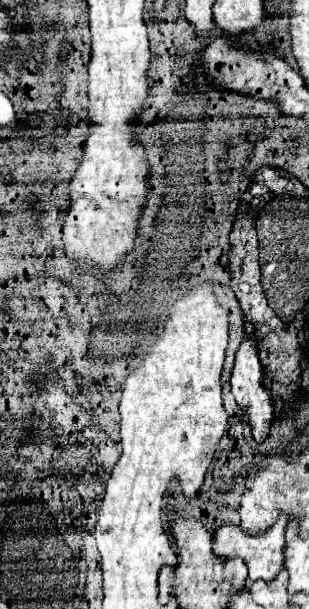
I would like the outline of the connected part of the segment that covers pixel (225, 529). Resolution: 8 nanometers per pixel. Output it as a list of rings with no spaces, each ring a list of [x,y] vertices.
[[[280,513],[278,521],[268,527],[264,533],[248,533],[242,525],[234,525],[234,523],[224,523],[214,531],[214,553],[220,557],[240,557],[246,561],[248,565],[248,577],[250,579],[264,579],[264,581],[272,581],[276,577],[276,573],[284,567],[284,529],[286,529],[288,519]]]

